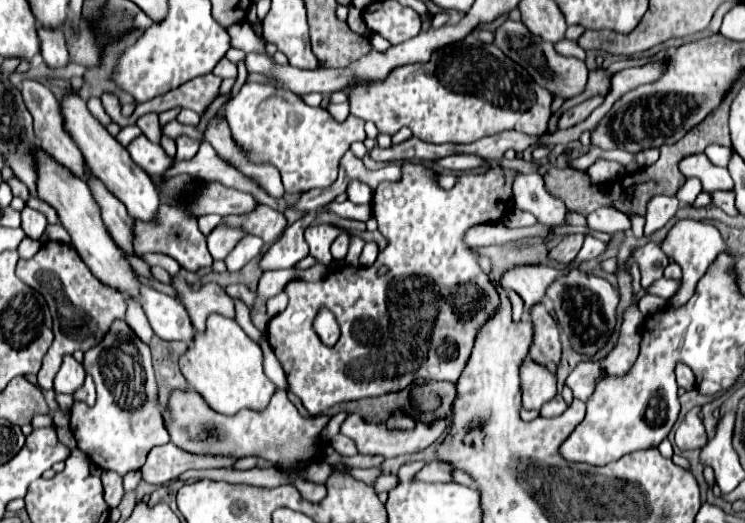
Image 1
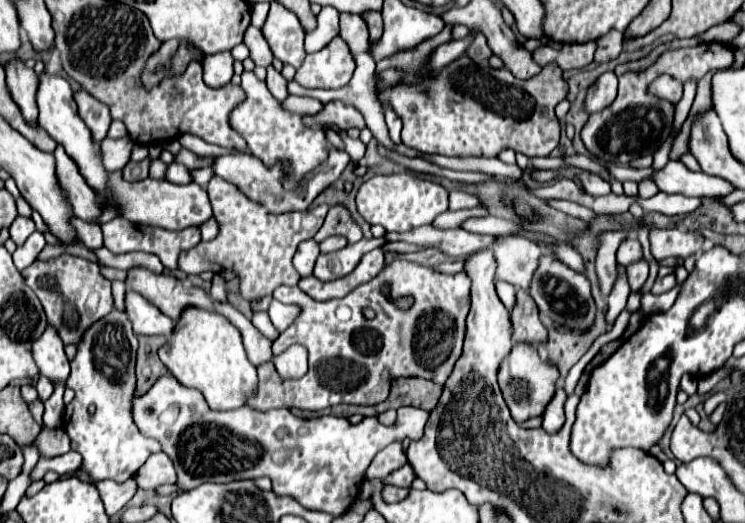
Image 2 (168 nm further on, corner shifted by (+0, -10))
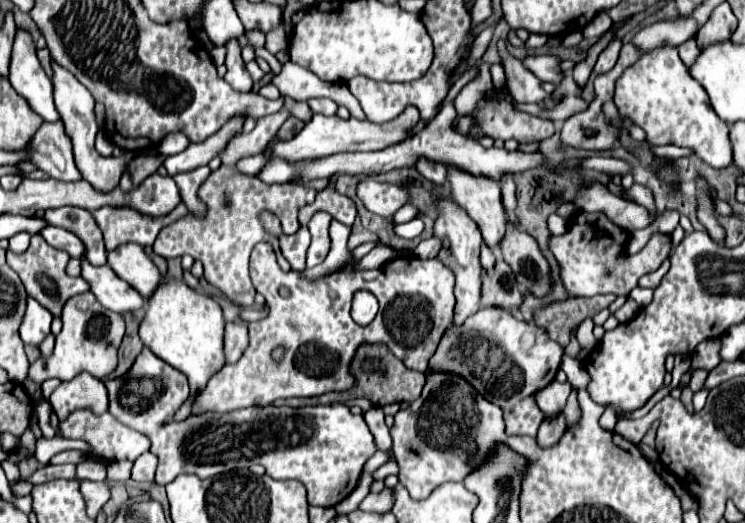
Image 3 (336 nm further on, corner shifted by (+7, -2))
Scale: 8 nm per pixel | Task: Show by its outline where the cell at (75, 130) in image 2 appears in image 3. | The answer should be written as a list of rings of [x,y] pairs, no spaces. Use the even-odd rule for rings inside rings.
[[[24,30],[16,32],[12,62],[10,62],[12,88],[30,102],[30,108],[42,116],[44,122],[60,122],[54,106],[54,86],[36,58],[36,44]]]

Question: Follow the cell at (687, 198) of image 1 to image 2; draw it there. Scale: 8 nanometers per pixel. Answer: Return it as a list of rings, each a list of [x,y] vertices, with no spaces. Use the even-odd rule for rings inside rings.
[[[655,194],[649,200],[649,206],[643,208],[645,212],[661,212],[661,214],[669,214],[669,216],[675,216],[675,214],[687,214],[687,212],[693,212],[701,206],[701,198],[687,198],[683,194]]]

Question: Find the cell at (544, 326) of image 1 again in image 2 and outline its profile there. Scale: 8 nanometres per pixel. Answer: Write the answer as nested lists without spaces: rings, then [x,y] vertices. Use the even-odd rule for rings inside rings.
[[[517,288],[515,306],[511,310],[511,338],[515,342],[529,342],[535,346],[543,346],[547,342],[547,328],[539,320],[533,298],[523,288]]]

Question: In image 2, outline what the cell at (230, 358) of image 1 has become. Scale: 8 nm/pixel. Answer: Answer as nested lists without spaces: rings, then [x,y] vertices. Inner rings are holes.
[[[187,306],[175,320],[167,342],[159,348],[159,358],[183,386],[199,390],[213,410],[235,410],[257,388],[257,370],[245,354],[239,330],[211,310]]]

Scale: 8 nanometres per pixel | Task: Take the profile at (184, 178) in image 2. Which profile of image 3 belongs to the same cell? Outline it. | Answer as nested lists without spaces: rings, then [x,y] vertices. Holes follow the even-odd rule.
[[[244,116],[232,118],[222,130],[218,130],[214,136],[206,138],[204,142],[190,144],[184,152],[174,154],[172,158],[165,158],[163,166],[166,168],[168,175],[173,177],[178,172],[190,172],[198,166],[208,164],[214,156],[220,154],[220,150],[224,150],[224,146],[228,144],[230,138],[240,134],[242,124],[244,124]]]

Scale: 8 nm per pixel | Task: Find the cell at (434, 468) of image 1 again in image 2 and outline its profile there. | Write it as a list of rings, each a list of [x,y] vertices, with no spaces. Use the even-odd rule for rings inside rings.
[[[387,484],[383,488],[383,500],[385,502],[397,502],[405,496],[407,496],[407,488],[397,488],[397,486],[391,486],[391,484]]]

